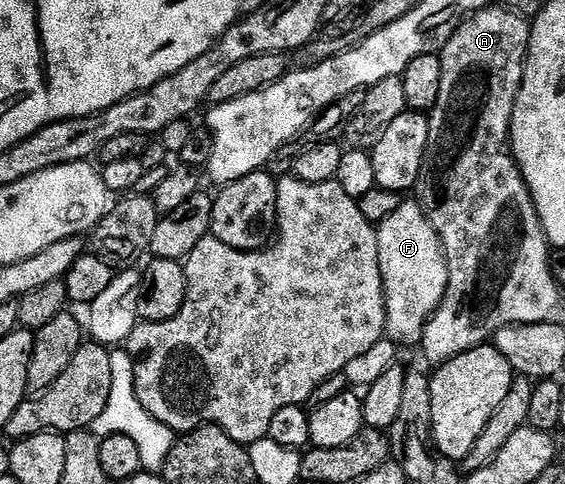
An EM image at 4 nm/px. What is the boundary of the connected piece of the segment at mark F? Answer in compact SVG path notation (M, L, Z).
M404 203L388 219L384 219L377 226L378 246L380 247L380 275L382 289L386 293L386 331L389 340L405 347L421 342L422 331L426 328L430 316L438 309L446 294L448 285L448 267L446 257L442 253L442 240L438 232L432 227L422 206L417 203Z

